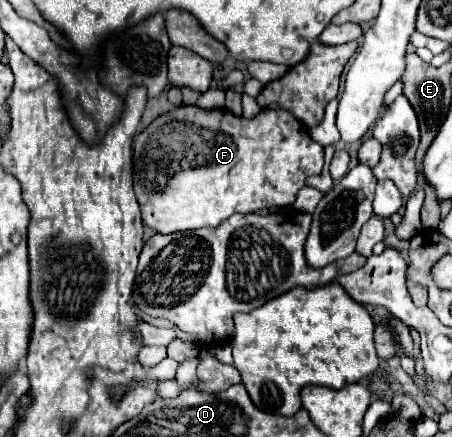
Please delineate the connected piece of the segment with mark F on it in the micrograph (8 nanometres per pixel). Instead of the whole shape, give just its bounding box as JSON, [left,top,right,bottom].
[134,106,324,234]

